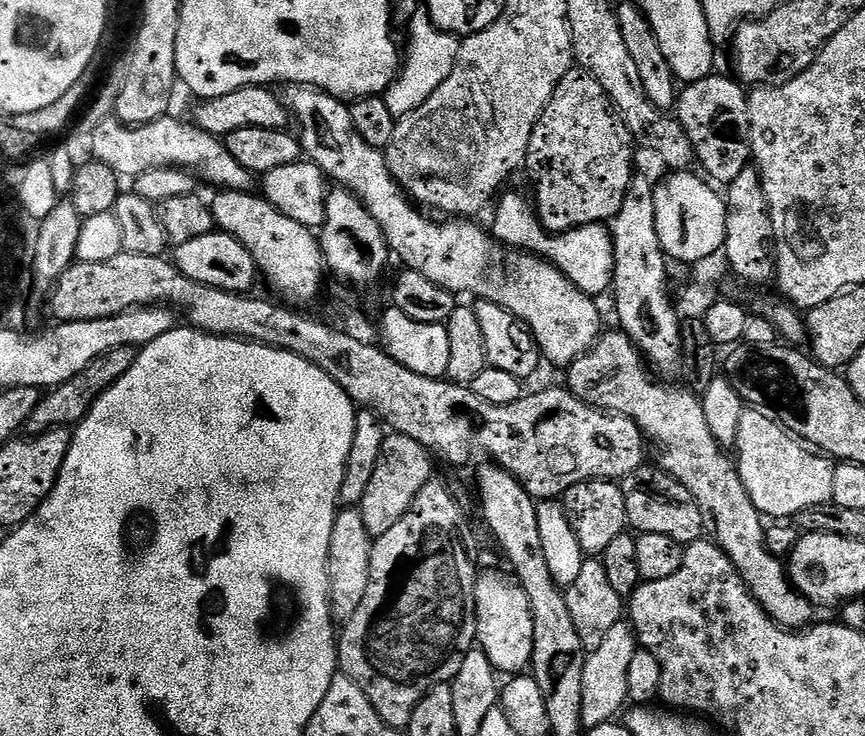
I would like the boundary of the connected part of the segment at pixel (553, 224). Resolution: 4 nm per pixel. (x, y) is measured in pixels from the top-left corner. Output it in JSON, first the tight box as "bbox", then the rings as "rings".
{"bbox":[526,70,634,234],"rings":[[[583,70],[567,72],[562,78],[562,82],[558,82],[558,86],[554,90],[550,102],[544,107],[544,112],[538,118],[538,122],[534,126],[534,134],[530,138],[530,146],[528,147],[526,172],[528,168],[528,176],[532,179],[533,186],[536,187],[534,213],[536,219],[540,221],[541,227],[543,227],[545,231],[555,234],[572,231],[576,227],[586,226],[587,224],[604,224],[605,222],[611,222],[618,214],[618,210],[622,206],[622,202],[628,193],[628,187],[632,184],[632,177],[634,175],[633,153],[634,141],[632,137],[629,136],[628,129],[625,128],[623,123],[618,119],[617,113],[614,111],[612,105],[608,103],[608,96],[602,90],[599,82],[597,82],[589,72]]]}

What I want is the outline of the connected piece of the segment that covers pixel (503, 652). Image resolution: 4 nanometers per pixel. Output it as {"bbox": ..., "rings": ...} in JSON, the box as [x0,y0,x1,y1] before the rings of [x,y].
{"bbox":[473,573,533,676],"rings":[[[481,573],[473,588],[476,612],[476,642],[497,673],[516,676],[529,669],[533,656],[533,618],[525,591],[496,574]]]}

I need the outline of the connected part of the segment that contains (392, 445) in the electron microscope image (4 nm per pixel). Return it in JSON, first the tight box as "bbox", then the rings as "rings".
{"bbox":[358,434,434,538],"rings":[[[388,434],[381,442],[374,474],[370,477],[370,486],[366,486],[366,494],[362,494],[362,502],[358,505],[369,537],[382,538],[386,530],[400,524],[406,510],[410,510],[410,506],[419,498],[422,486],[426,486],[433,479],[432,463],[434,460],[428,449],[414,442],[414,438]]]}

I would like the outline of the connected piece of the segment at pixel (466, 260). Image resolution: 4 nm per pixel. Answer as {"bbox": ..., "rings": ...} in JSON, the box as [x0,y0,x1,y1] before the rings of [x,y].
{"bbox":[282,86,602,370],"rings":[[[303,86],[285,87],[282,99],[294,124],[300,127],[298,139],[303,155],[313,164],[318,165],[333,185],[345,188],[361,200],[368,213],[374,218],[374,222],[378,222],[388,243],[389,253],[395,259],[397,256],[404,263],[402,265],[405,269],[422,273],[445,292],[453,294],[465,292],[468,296],[476,296],[477,301],[489,300],[492,304],[502,306],[532,333],[532,339],[536,341],[541,357],[547,363],[549,360],[550,363],[557,364],[560,370],[567,369],[569,364],[574,363],[580,356],[586,355],[595,346],[602,335],[600,308],[596,305],[599,303],[572,284],[555,265],[537,255],[509,250],[503,244],[497,243],[485,229],[484,233],[476,222],[468,218],[452,218],[444,222],[448,224],[431,224],[424,217],[427,215],[423,211],[417,210],[409,203],[405,193],[388,173],[388,163],[384,161],[383,151],[366,146],[366,142],[358,138],[358,132],[350,122],[350,107],[343,99],[334,97],[329,92],[319,92],[317,88]]]}

